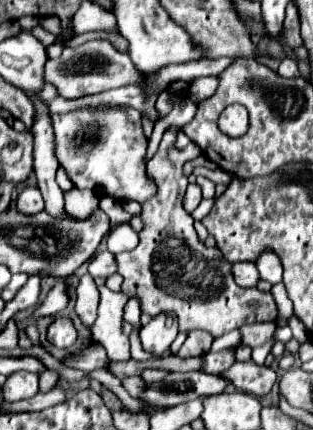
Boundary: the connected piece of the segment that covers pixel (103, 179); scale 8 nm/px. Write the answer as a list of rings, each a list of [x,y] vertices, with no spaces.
[[[129,106],[99,107],[103,110],[85,110],[67,113],[67,115],[53,115],[53,129],[55,129],[55,153],[59,159],[59,165],[65,167],[69,179],[79,189],[97,189],[105,195],[123,201],[133,199],[141,205],[155,197],[157,187],[155,181],[147,175],[147,137],[141,129],[141,115]]]

